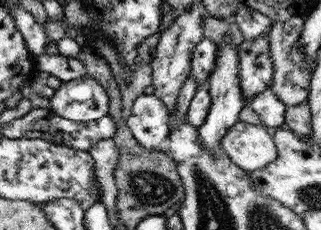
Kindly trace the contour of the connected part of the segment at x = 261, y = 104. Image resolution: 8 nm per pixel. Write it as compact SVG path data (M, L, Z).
M271 89L252 96L249 106L260 116L261 124L267 129L274 131L279 127L285 127L287 106Z

